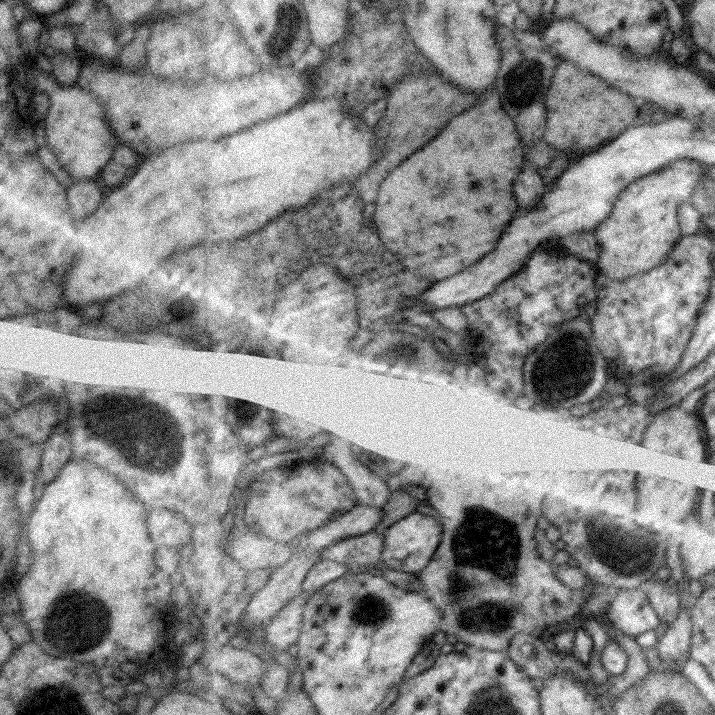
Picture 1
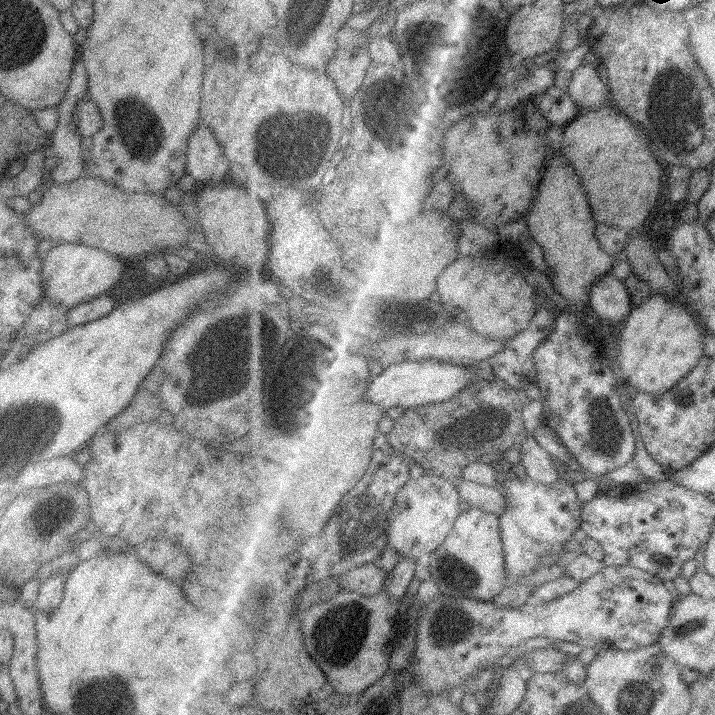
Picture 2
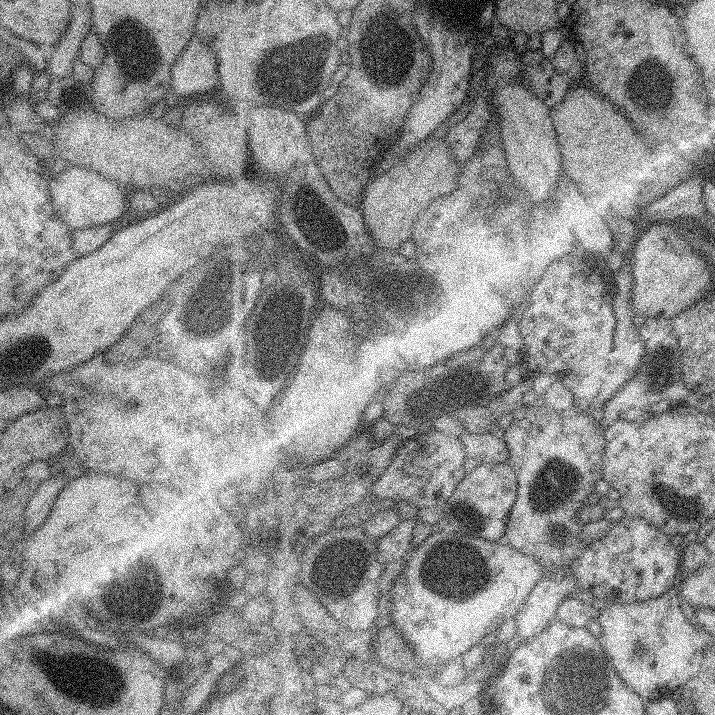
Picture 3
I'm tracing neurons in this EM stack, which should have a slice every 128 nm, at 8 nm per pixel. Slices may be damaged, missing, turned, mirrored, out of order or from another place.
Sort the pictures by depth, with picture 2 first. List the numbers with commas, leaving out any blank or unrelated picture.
2, 3, 1

